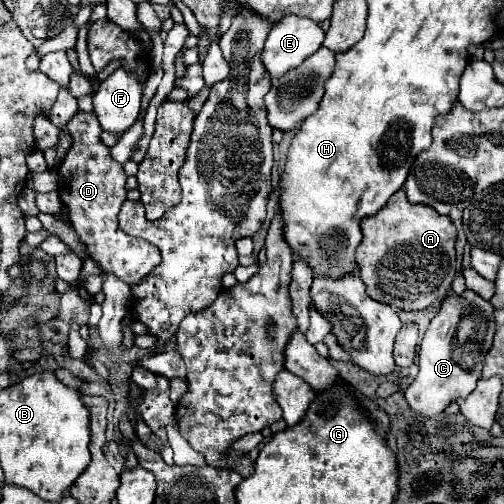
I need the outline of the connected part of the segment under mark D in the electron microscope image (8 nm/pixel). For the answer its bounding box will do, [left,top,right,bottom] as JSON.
[57,112,161,286]

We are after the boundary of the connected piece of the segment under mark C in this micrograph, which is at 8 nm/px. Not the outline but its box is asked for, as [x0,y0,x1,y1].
[405,288,495,418]

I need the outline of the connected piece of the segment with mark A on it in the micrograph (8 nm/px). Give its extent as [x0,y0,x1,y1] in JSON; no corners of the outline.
[357,188,457,312]

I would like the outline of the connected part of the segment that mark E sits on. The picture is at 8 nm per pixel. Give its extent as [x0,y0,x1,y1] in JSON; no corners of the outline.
[261,16,323,78]

